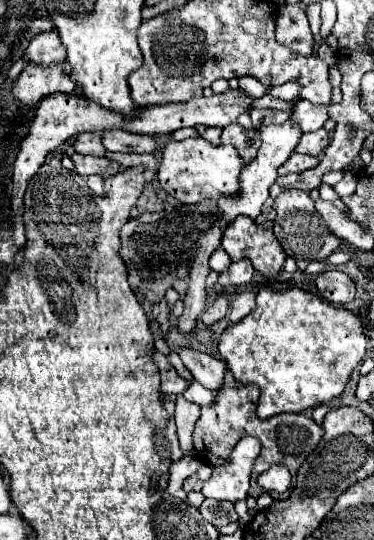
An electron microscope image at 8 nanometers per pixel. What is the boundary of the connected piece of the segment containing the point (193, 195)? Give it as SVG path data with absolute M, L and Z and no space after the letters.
M203 137L171 141L163 149L163 159L159 167L161 187L173 195L179 203L199 203L203 199L235 197L239 193L239 173L245 161L239 157L233 145L211 145Z

